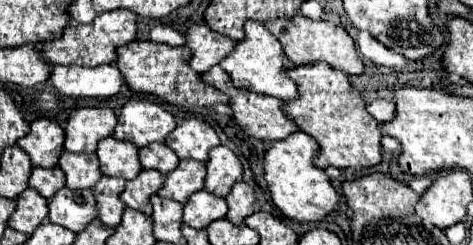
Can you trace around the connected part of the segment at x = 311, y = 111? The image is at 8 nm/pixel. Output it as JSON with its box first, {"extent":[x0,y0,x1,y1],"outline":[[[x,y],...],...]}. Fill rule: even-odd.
{"extent":[284,62,382,170],"outline":[[[322,62],[314,64],[314,66],[296,66],[292,70],[288,70],[288,76],[298,84],[300,96],[294,102],[286,102],[284,110],[286,114],[300,126],[300,130],[312,134],[312,138],[316,138],[316,142],[320,144],[320,154],[314,158],[314,164],[322,170],[326,170],[328,166],[346,170],[364,170],[370,166],[376,166],[382,162],[382,146],[380,146],[380,138],[382,138],[382,130],[378,130],[378,122],[366,112],[366,102],[360,94],[352,92],[352,84],[350,78],[346,78],[344,72],[338,72]]]}

